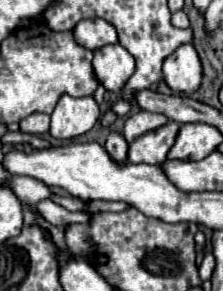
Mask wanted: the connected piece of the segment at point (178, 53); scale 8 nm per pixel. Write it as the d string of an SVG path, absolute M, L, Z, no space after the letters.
M181 44L163 62L163 78L171 90L195 92L201 84L201 62L191 44Z

